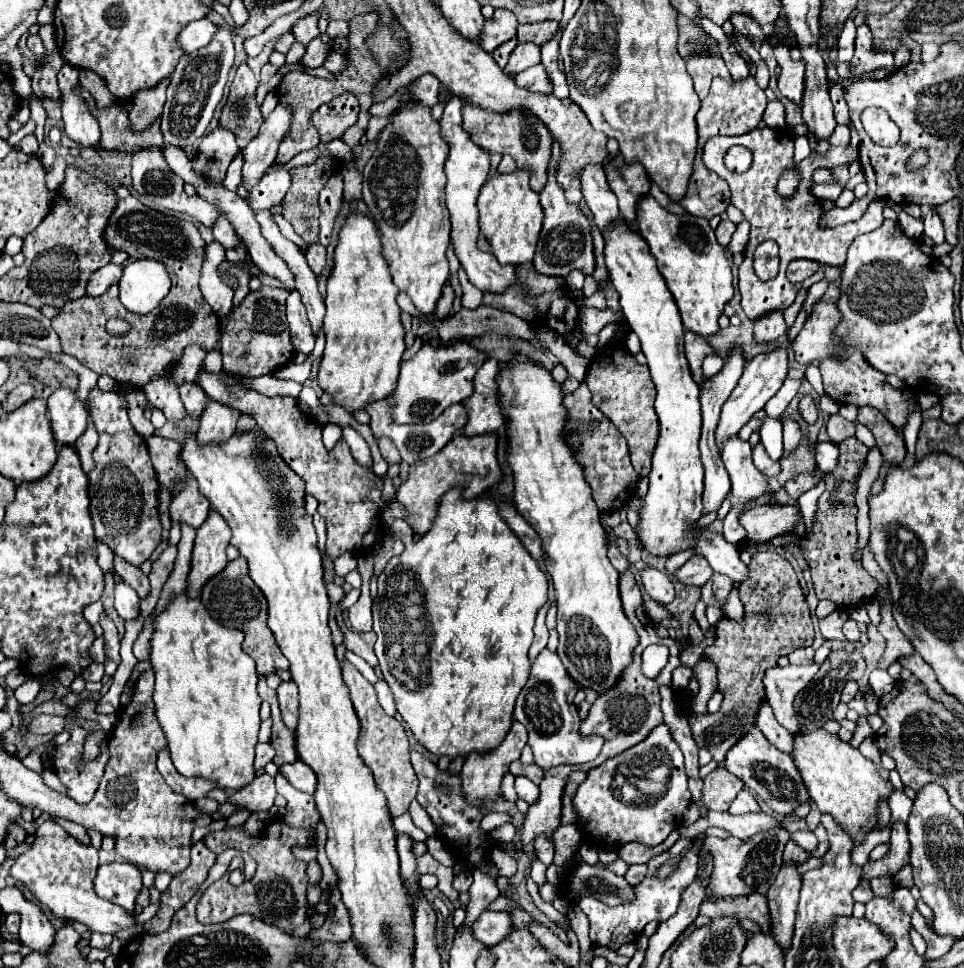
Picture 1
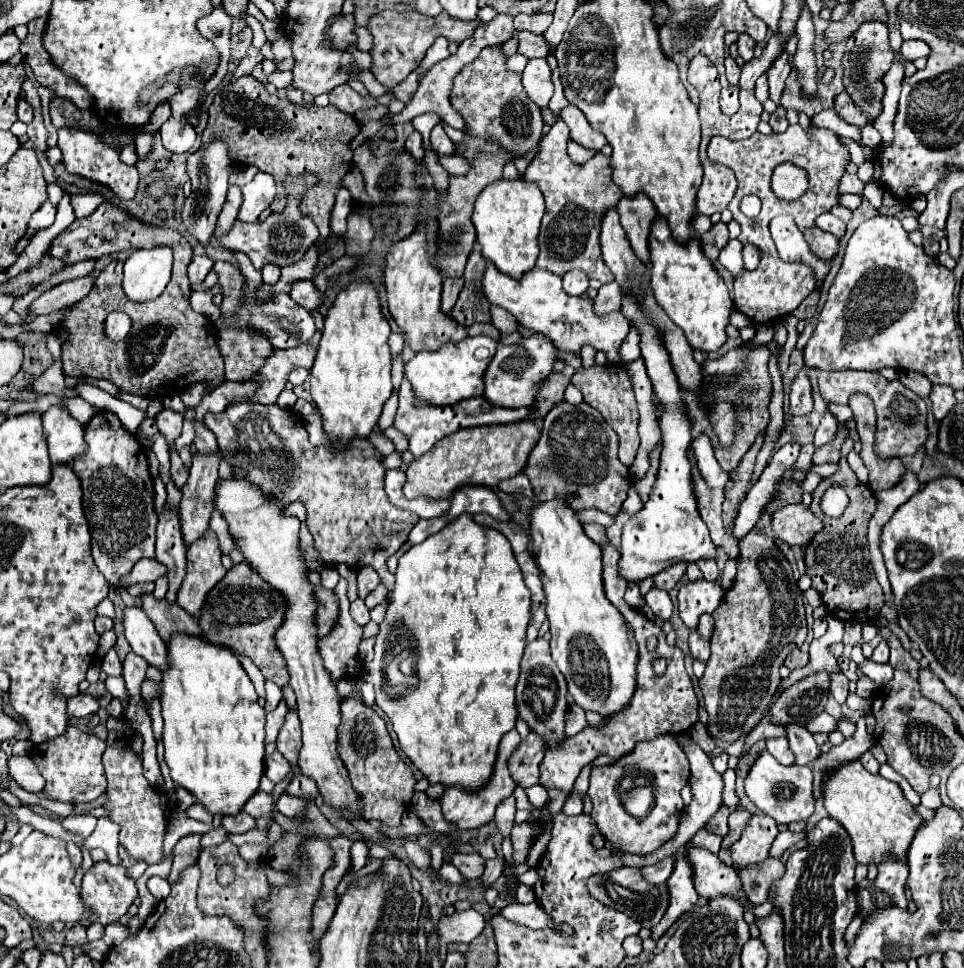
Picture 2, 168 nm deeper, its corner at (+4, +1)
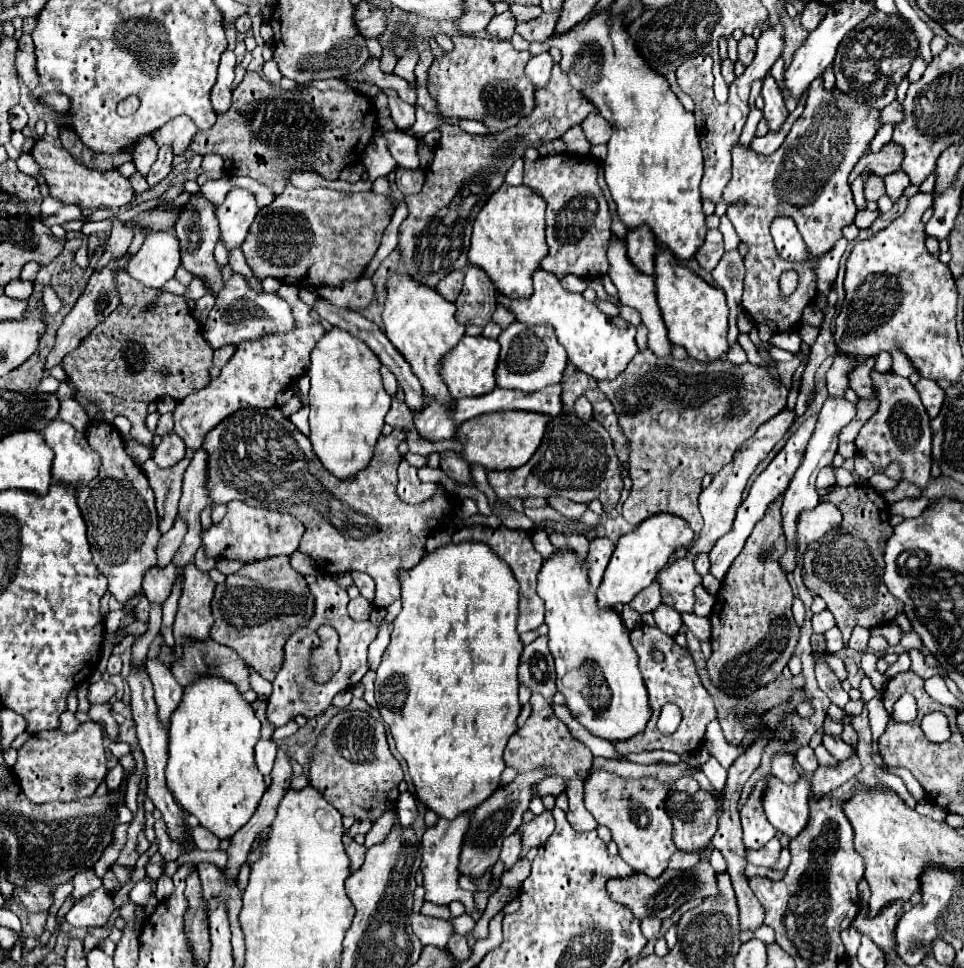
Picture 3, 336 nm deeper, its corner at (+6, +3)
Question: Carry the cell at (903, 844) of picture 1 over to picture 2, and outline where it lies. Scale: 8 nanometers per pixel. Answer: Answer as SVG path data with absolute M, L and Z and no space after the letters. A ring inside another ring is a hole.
M888 860L884 864L878 864L878 878L876 888L890 896L892 906L906 908L906 878L908 878L908 866L898 860Z

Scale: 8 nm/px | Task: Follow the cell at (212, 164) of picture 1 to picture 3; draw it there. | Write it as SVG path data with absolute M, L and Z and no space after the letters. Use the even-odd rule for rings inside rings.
M200 192L190 194L188 200L182 204L182 208L178 210L178 220L176 220L176 236L180 240L180 250L182 250L182 264L188 272L192 272L194 276L200 278L208 278L208 286L212 286L212 294L218 294L220 286L222 286L222 276L218 270L218 264L214 260L214 244L218 242L220 230L218 230L218 222L216 222L216 206L206 200Z

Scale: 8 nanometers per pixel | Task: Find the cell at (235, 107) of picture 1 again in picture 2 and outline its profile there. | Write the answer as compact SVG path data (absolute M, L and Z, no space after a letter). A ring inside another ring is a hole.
M242 76L214 92L212 106L208 108L208 124L202 132L202 146L222 140L226 142L228 156L236 168L256 166L260 172L272 174L278 182L278 194L270 206L274 212L280 212L286 206L286 192L282 188L286 174L316 172L320 182L308 190L300 206L302 212L318 224L318 250L324 252L324 242L330 235L329 219L336 192L342 186L344 174L352 168L352 150L348 146L358 132L360 126L354 116L346 116L346 112L332 104L326 108L316 104L292 104L278 94L268 94L264 84L254 76Z

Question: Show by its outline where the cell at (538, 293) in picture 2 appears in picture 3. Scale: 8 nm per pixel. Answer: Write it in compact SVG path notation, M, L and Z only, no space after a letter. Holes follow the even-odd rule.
M536 268L532 274L534 280L534 294L528 298L508 298L504 294L498 294L498 304L506 306L510 312L516 314L518 322L524 322L526 326L552 326L556 332L558 342L566 348L568 362L572 362L578 370L590 374L596 380L608 380L616 378L620 372L626 370L630 360L638 354L638 346L634 342L636 328L626 324L622 318L608 318L604 312L596 308L594 302L588 302L582 298L582 294L566 292L560 286L560 280L542 270Z

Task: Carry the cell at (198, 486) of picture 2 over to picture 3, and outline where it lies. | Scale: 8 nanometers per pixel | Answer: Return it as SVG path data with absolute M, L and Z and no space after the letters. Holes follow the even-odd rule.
M178 516L176 522L174 522L174 526L172 526L172 530L168 530L168 532L160 538L160 546L158 546L158 550L156 550L156 552L158 552L158 566L170 564L170 560L174 558L176 550L178 550L180 544L182 544L186 532L188 532L188 524L186 524L186 520L184 520L182 516Z

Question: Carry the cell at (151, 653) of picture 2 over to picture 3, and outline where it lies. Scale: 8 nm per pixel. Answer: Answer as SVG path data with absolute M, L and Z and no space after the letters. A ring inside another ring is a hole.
M146 660L144 670L154 684L160 722L168 728L168 714L172 714L172 710L176 708L176 702L180 702L182 686L176 682L170 668L166 664L162 664L160 660Z

